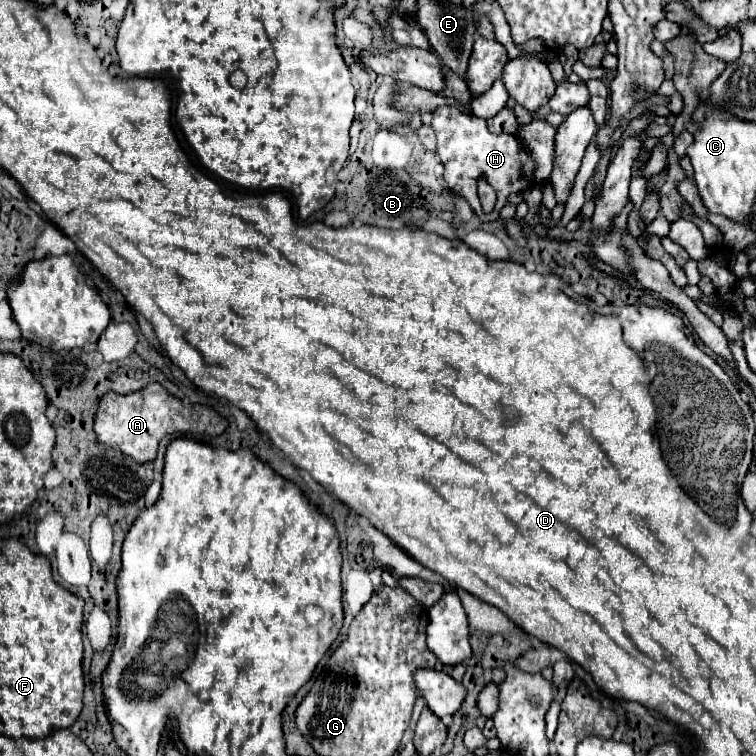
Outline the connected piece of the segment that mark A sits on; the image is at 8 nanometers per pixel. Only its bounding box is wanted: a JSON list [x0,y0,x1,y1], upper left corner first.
[94,384,228,464]

